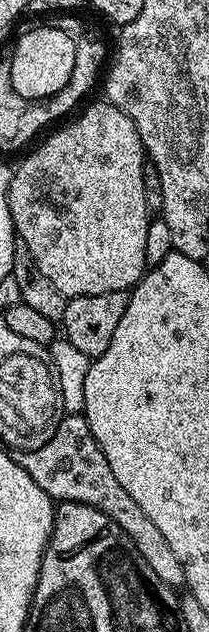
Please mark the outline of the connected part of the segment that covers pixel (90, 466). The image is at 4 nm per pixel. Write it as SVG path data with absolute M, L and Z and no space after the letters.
M65 414L62 415L59 426L55 434L43 446L39 446L30 452L22 452L19 456L23 470L43 486L43 490L53 499L54 502L83 502L87 506L95 506L95 510L103 510L127 538L143 554L143 562L159 574L159 578L170 588L177 590L185 583L183 566L179 558L175 558L175 550L167 546L167 538L163 538L163 533L156 528L155 522L143 514L143 509L123 490L123 485L119 483L119 478L115 478L115 473L111 471L111 466L107 466L107 458L95 442L95 434L91 434L91 426L87 426L84 415Z

